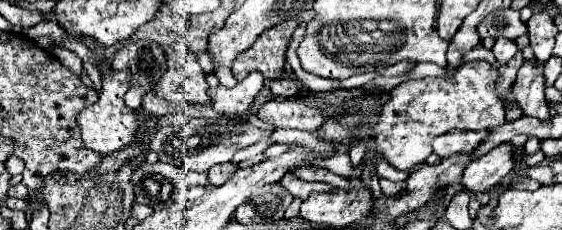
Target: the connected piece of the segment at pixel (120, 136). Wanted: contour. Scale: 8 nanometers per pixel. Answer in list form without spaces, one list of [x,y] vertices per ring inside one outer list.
[[[110,70],[102,76],[102,92],[100,92],[100,100],[90,106],[84,108],[78,116],[78,126],[82,132],[82,140],[84,144],[100,154],[112,154],[118,152],[124,146],[130,146],[136,138],[136,130],[140,124],[140,114],[130,110],[124,102],[124,94],[130,88],[130,78],[132,74],[128,74],[128,70]]]

